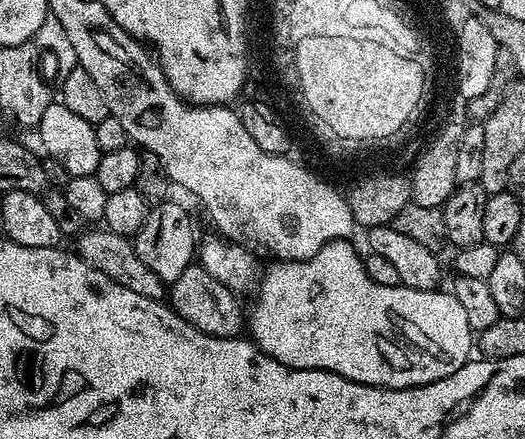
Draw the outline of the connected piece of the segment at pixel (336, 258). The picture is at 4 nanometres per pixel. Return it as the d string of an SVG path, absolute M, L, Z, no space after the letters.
M334 238L319 254L315 254L309 260L277 260L269 269L264 269L259 280L259 287L255 293L257 301L253 304L253 313L248 313L247 328L251 333L251 339L261 351L267 353L271 358L275 358L280 364L286 364L288 368L314 368L315 370L327 370L347 378L351 382L360 384L370 384L376 388L418 388L431 382L439 382L439 378L447 378L455 374L463 365L468 364L475 352L475 333L471 325L467 322L467 313L463 310L463 305L459 303L459 298L453 296L452 291L415 290L404 286L379 286L379 282L371 282L365 273L365 261L357 252L341 238Z

